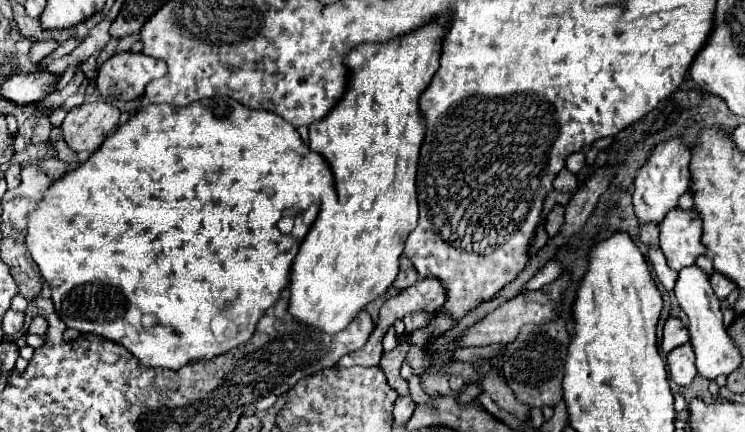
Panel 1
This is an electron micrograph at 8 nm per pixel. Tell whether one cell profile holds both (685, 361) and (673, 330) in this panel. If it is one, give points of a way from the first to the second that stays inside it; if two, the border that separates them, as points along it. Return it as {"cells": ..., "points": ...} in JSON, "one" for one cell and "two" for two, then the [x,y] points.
{"cells":"two","points":[[665,356],[667,354],[670,354],[671,350],[674,350],[675,348],[678,348],[679,346],[682,346],[683,344],[690,342]]}

